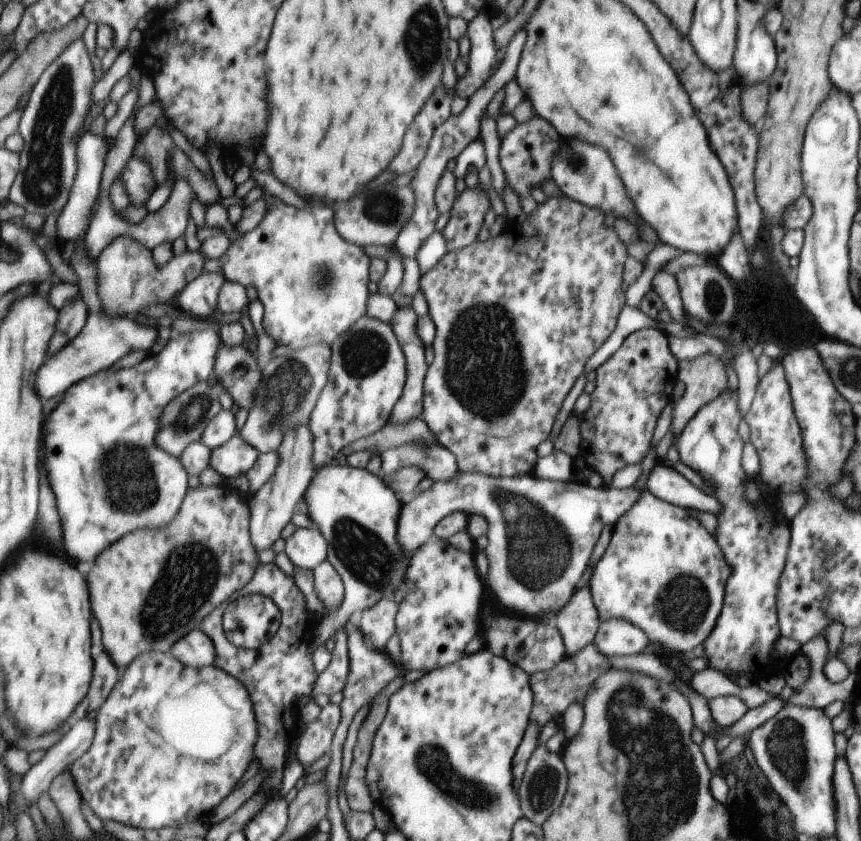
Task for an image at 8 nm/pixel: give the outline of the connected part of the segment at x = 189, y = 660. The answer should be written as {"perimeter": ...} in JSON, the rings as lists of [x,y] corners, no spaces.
{"perimeter":[[[201,628],[187,634],[178,643],[175,642],[175,646],[171,648],[171,654],[183,664],[195,668],[213,665],[217,656],[215,642],[205,634],[205,631],[201,632]]]}

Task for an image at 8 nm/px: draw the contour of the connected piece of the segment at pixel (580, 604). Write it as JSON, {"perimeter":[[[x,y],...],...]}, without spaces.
{"perimeter":[[[588,584],[577,590],[571,600],[552,620],[557,625],[565,645],[565,656],[573,656],[587,644],[594,642],[600,620],[593,606]]]}

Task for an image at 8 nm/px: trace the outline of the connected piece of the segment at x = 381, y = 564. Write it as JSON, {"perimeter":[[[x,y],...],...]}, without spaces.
{"perimeter":[[[335,460],[325,464],[321,470],[315,471],[315,476],[304,496],[304,506],[304,512],[313,526],[323,533],[328,544],[328,560],[339,572],[346,588],[342,605],[333,614],[323,617],[316,630],[315,642],[311,645],[311,652],[315,653],[323,649],[327,640],[334,639],[337,630],[348,622],[348,615],[355,614],[357,607],[372,606],[382,596],[388,595],[389,590],[397,585],[403,585],[410,556],[397,544],[397,516],[402,512],[401,501],[390,488],[387,488],[386,481],[366,469],[353,468],[348,463],[341,466]]]}

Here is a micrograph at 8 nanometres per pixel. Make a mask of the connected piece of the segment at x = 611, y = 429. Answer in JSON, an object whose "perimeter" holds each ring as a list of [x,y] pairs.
{"perimeter":[[[655,328],[639,329],[629,334],[623,340],[623,344],[611,354],[601,366],[595,370],[595,386],[590,392],[589,407],[579,417],[579,453],[585,466],[601,476],[603,490],[611,488],[611,479],[615,472],[621,471],[623,467],[639,464],[641,458],[649,448],[649,440],[652,439],[655,420],[661,414],[661,410],[671,400],[671,390],[677,380],[677,366],[673,364],[675,358],[669,352],[669,341],[659,330]]]}

